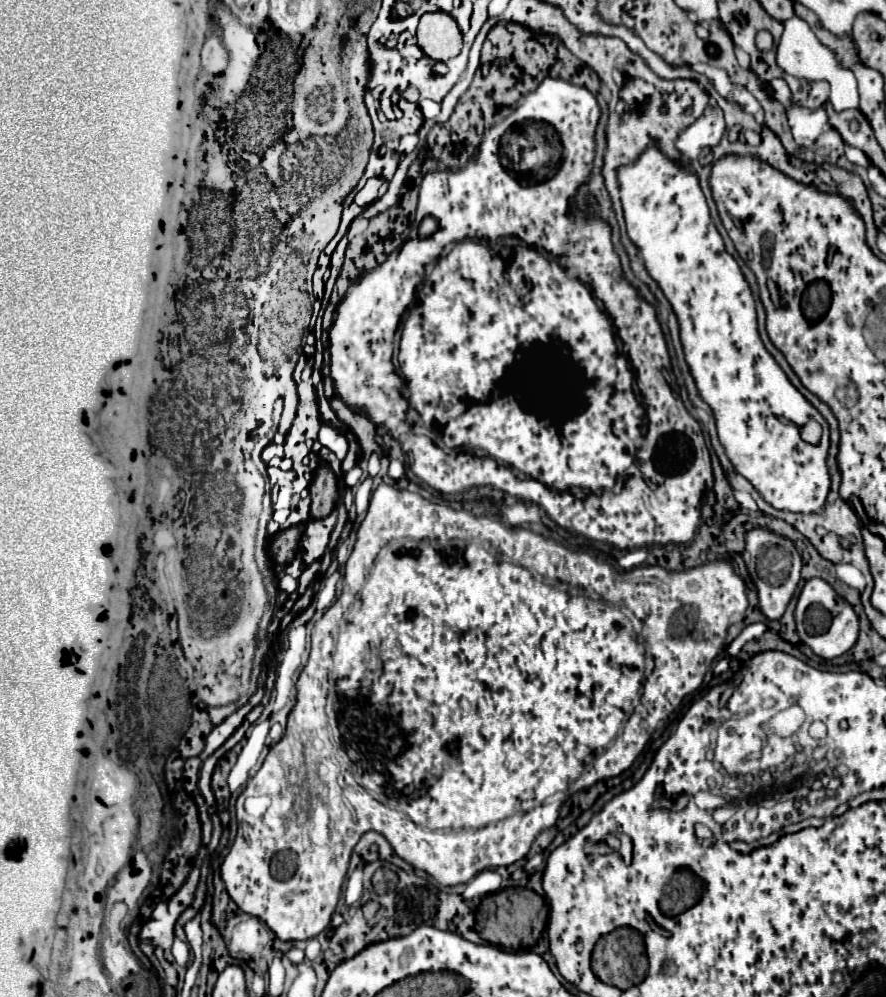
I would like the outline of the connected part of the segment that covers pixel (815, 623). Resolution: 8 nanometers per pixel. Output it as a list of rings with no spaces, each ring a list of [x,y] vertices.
[[[817,577],[809,579],[799,593],[795,607],[795,623],[801,641],[807,643],[813,649],[813,653],[823,659],[833,659],[849,651],[855,645],[859,633],[859,619],[853,607],[843,597],[839,597],[827,581]]]

